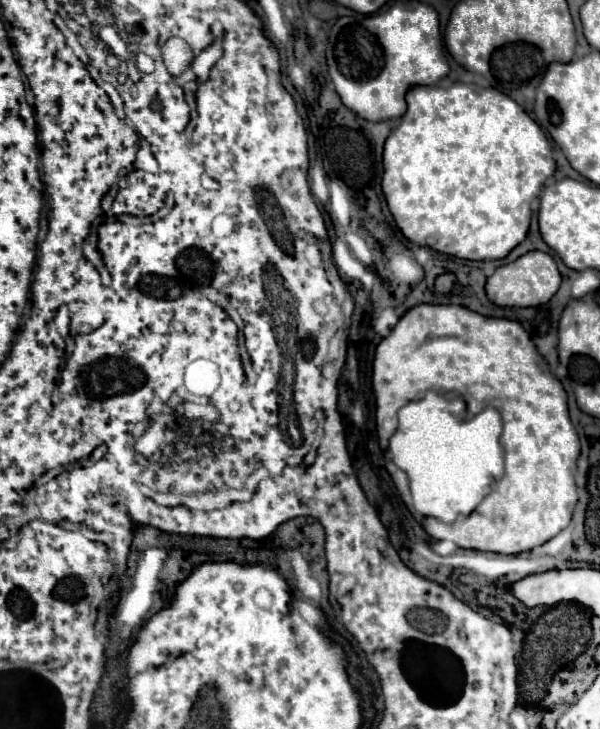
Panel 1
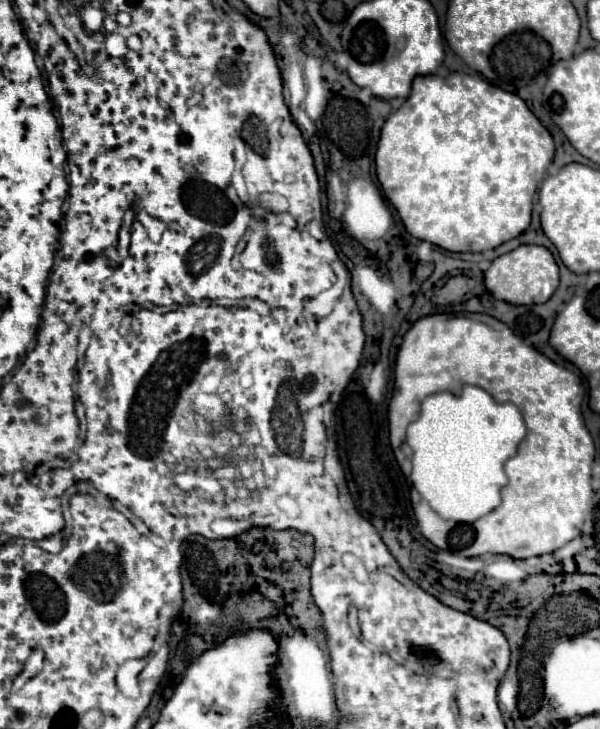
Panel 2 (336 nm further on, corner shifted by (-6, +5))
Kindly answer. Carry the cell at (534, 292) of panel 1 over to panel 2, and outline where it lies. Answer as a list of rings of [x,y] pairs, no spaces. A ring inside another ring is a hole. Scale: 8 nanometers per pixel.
[[[518,246],[516,250],[492,262],[484,274],[484,282],[496,300],[510,304],[542,304],[548,302],[548,298],[558,288],[558,264],[552,252],[544,246]]]

